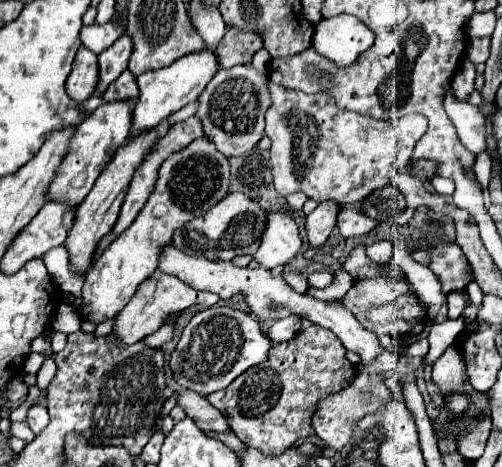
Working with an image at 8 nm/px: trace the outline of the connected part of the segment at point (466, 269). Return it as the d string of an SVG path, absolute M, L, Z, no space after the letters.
M438 244L430 252L428 268L440 278L442 292L458 292L468 286L474 278L470 262L464 258L464 252L458 244Z

